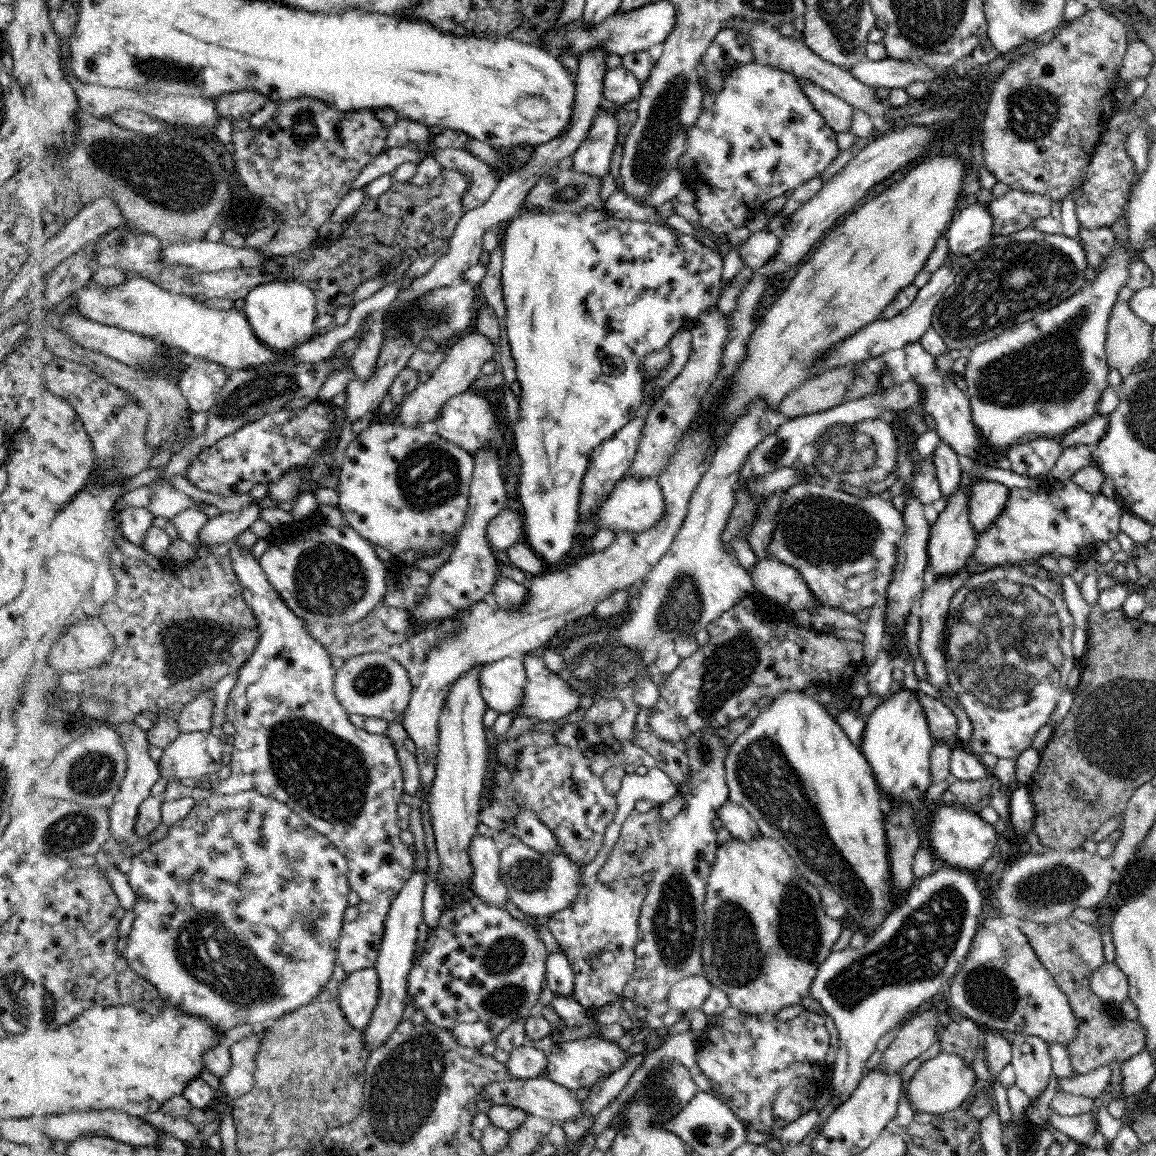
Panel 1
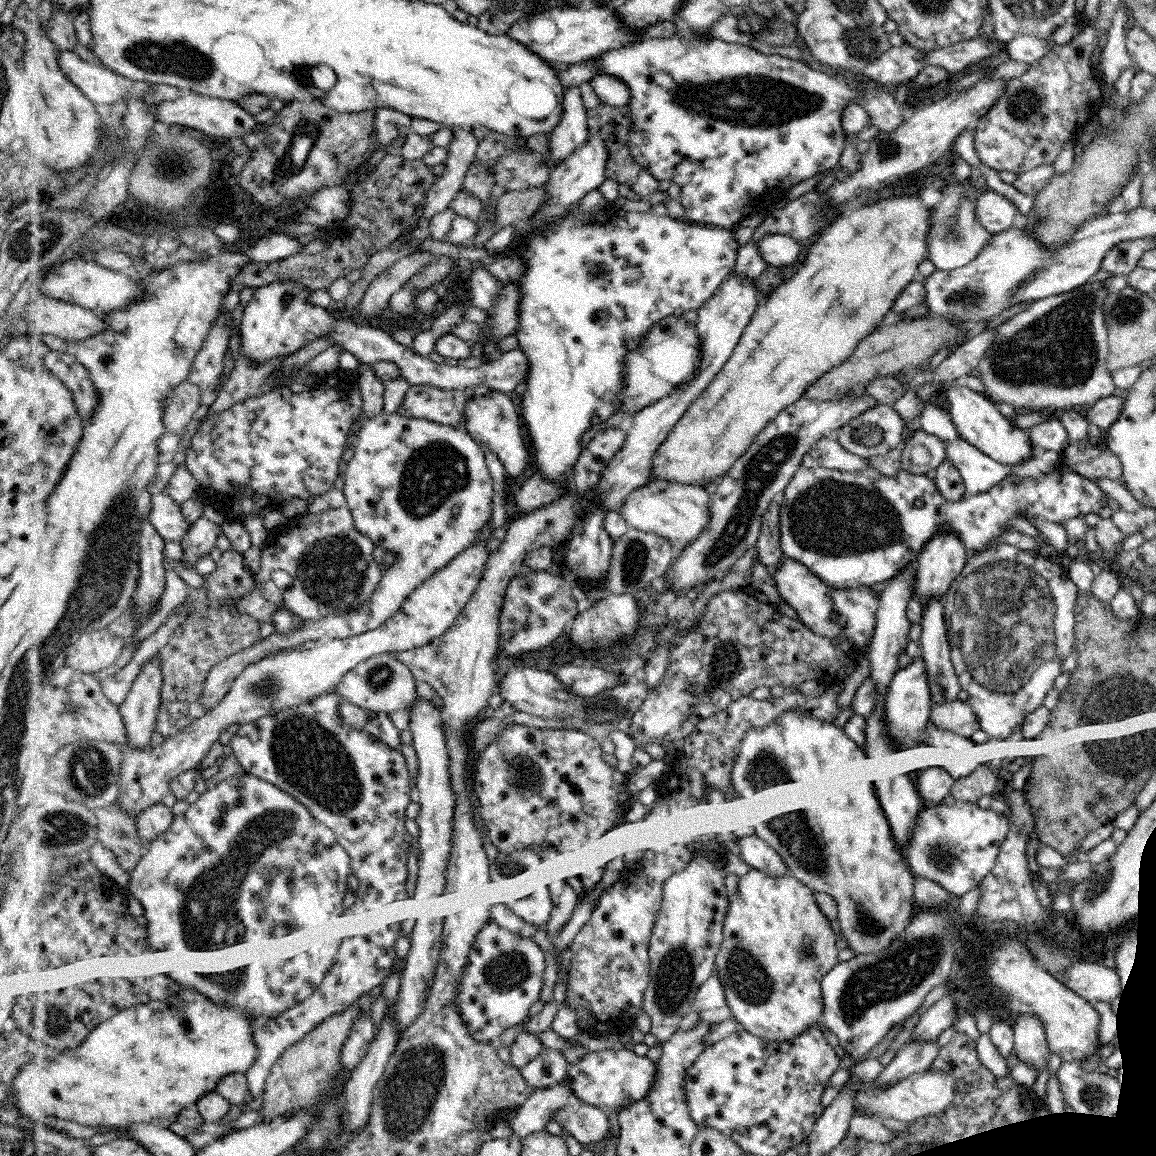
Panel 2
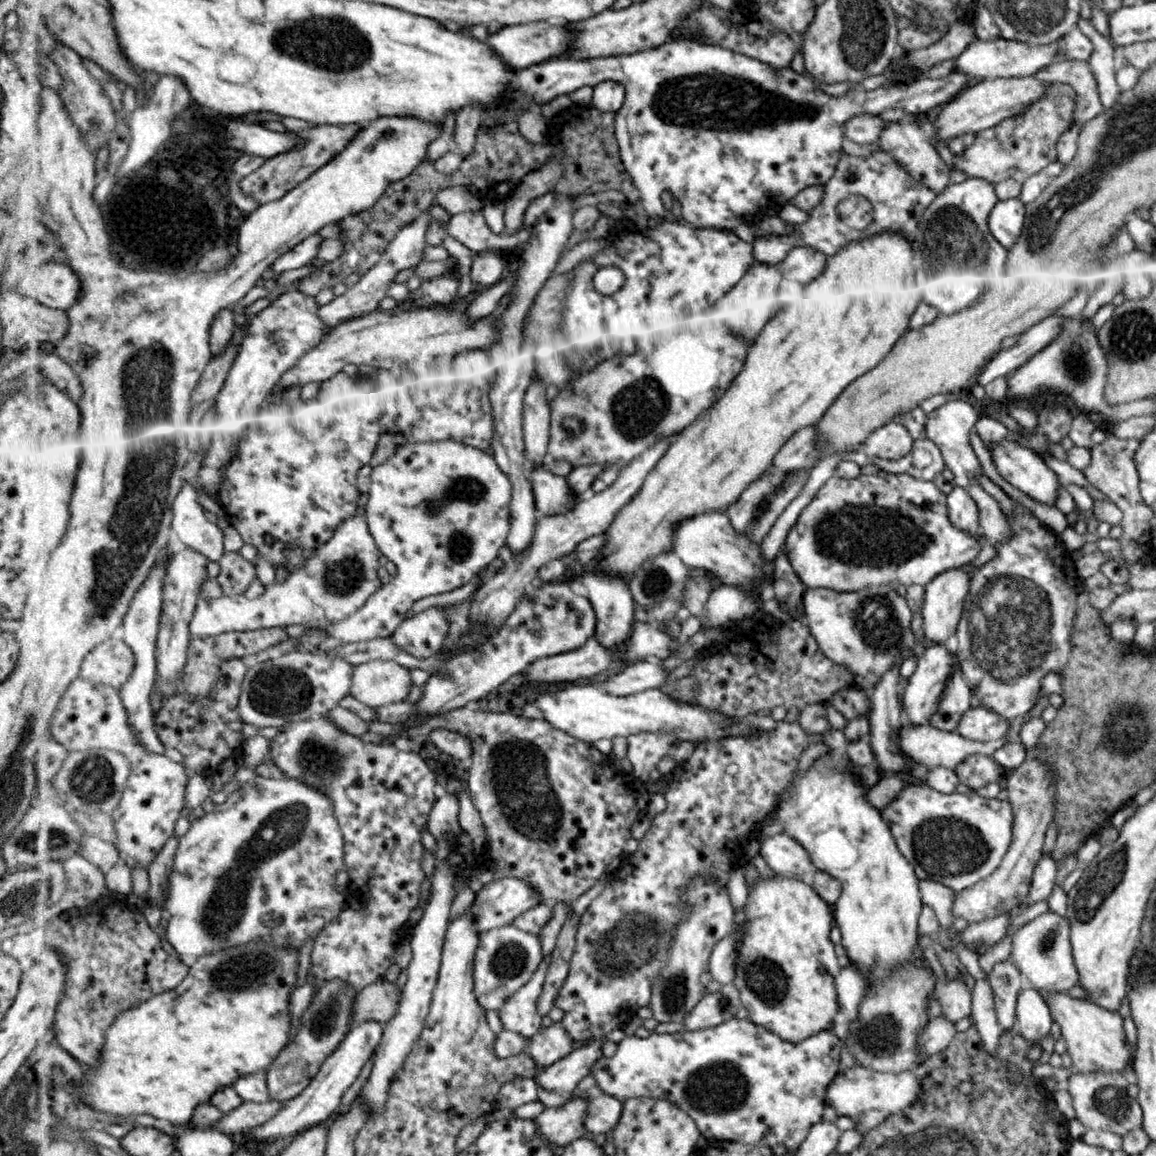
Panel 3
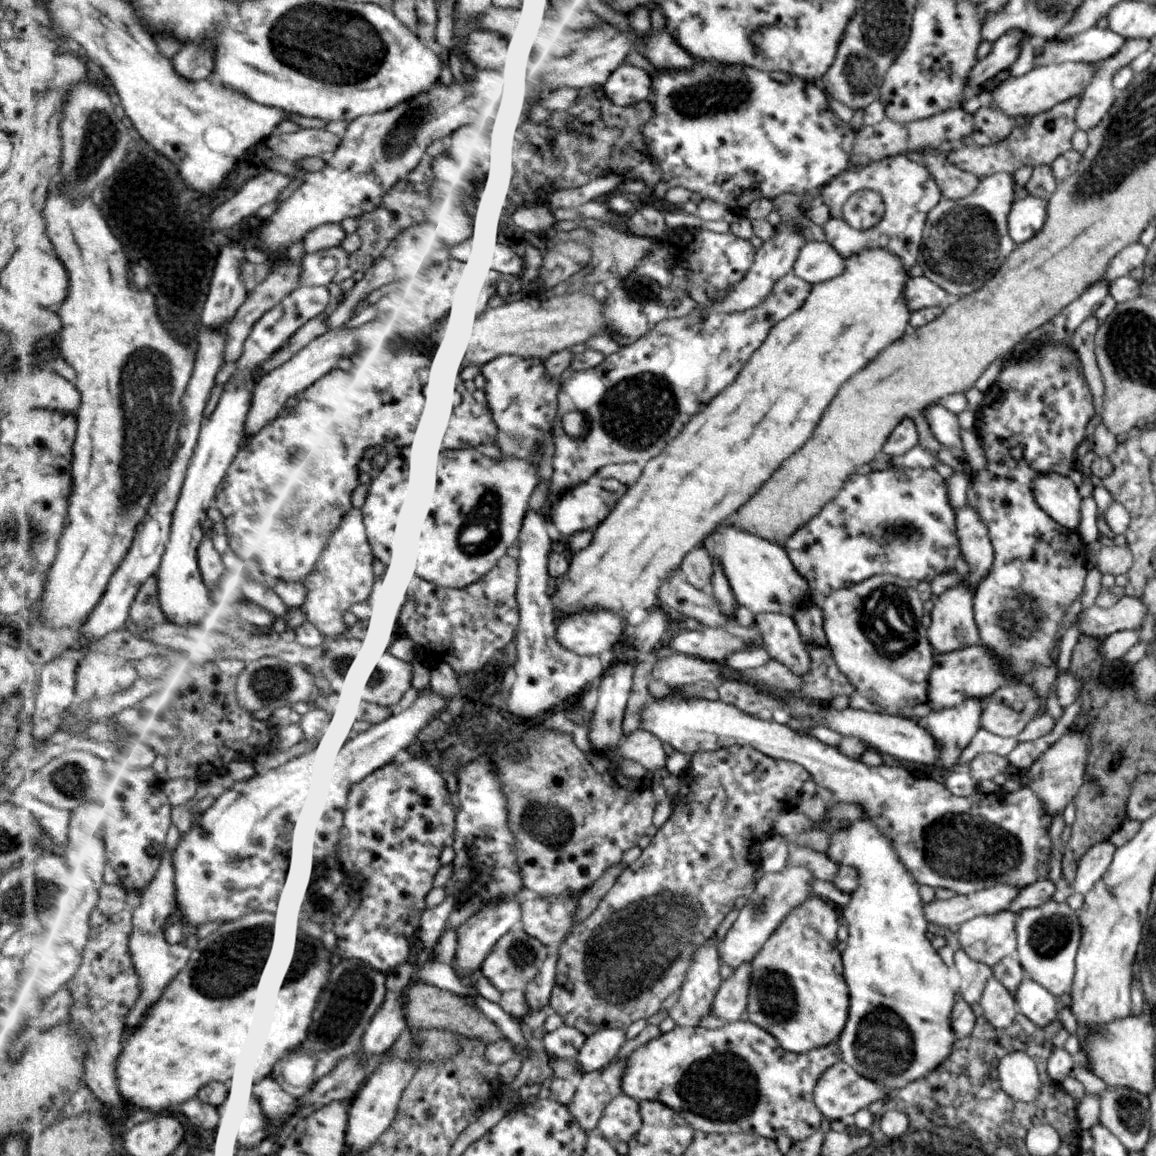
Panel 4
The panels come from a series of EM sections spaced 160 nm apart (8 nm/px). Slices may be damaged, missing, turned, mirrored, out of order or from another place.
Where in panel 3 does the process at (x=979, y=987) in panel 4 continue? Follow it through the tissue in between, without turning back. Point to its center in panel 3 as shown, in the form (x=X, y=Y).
(x=954, y=1001)

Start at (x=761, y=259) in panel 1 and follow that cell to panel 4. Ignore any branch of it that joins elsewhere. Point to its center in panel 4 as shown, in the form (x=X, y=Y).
(x=817, y=262)

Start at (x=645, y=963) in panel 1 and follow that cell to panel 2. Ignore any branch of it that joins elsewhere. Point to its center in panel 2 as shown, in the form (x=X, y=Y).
(x=690, y=931)

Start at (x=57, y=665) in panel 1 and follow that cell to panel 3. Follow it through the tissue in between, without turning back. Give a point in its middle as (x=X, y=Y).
(x=113, y=664)

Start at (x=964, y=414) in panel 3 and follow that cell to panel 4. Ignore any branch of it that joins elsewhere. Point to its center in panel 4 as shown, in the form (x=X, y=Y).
(x=944, y=426)

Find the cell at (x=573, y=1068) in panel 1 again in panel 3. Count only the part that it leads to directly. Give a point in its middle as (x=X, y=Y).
(x=744, y=1085)

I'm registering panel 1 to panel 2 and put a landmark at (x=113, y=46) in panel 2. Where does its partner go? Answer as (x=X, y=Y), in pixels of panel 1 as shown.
(x=116, y=61)

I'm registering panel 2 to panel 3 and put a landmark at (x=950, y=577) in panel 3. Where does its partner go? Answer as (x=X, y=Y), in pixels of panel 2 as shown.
(x=942, y=564)

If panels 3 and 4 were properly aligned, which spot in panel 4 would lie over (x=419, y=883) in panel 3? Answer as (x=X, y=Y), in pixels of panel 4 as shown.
(x=427, y=883)

